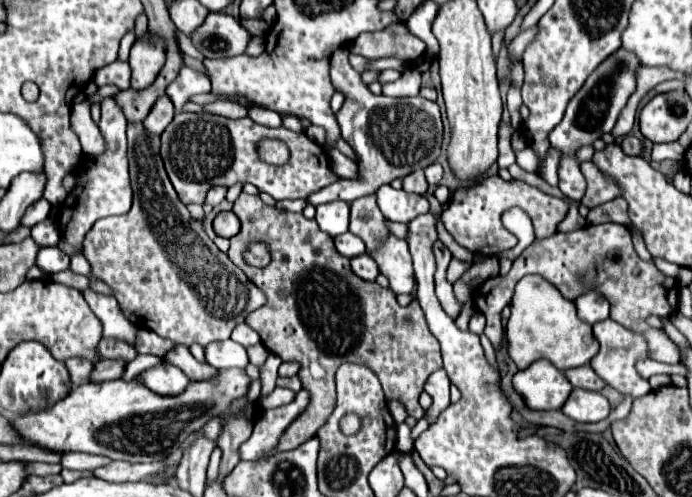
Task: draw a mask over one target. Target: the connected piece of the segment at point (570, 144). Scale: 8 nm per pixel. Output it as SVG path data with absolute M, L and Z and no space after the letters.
M618 48L588 76L584 86L568 102L568 110L562 122L550 132L552 148L562 152L560 166L558 166L558 188L562 190L564 196L572 200L580 200L584 196L586 180L580 172L580 162L576 158L576 152L582 146L592 146L594 140L602 138L602 134L612 132L622 108L628 104L628 98L636 90L636 70L638 68L640 68L640 60L636 58L636 54L624 48Z

